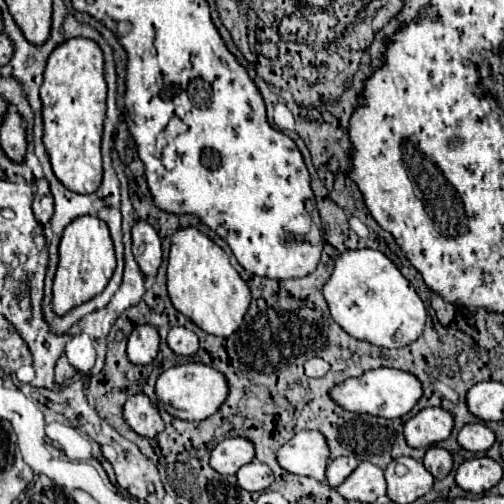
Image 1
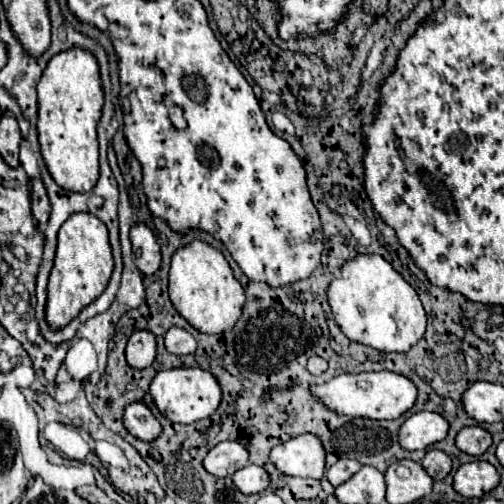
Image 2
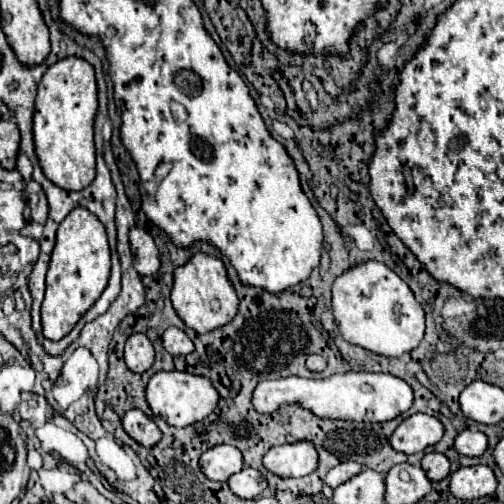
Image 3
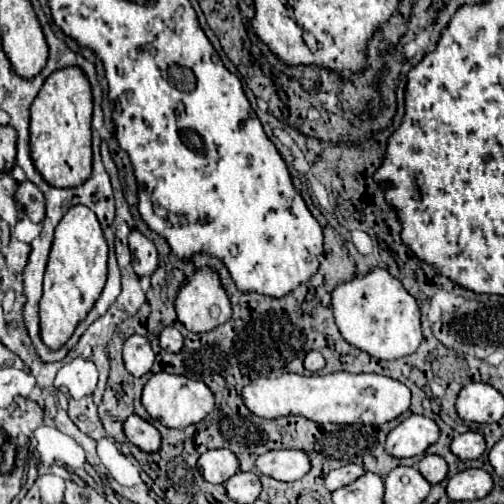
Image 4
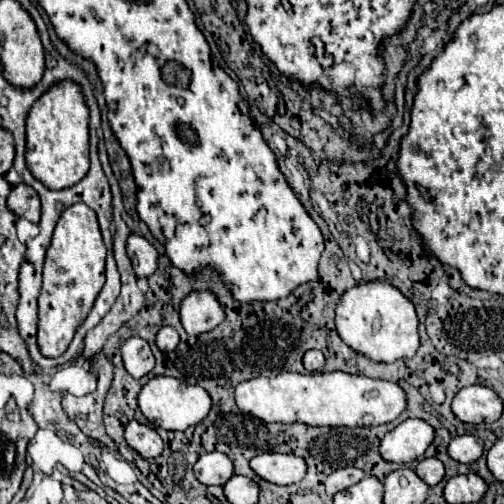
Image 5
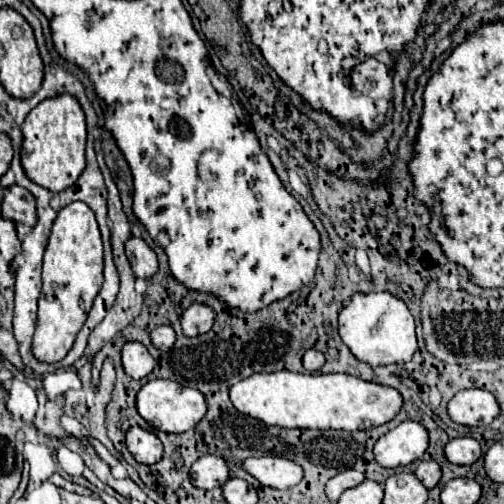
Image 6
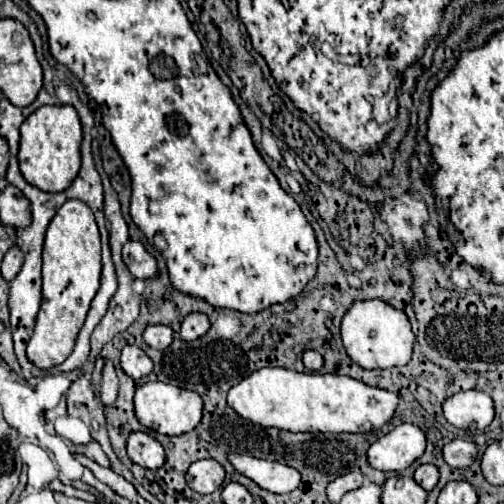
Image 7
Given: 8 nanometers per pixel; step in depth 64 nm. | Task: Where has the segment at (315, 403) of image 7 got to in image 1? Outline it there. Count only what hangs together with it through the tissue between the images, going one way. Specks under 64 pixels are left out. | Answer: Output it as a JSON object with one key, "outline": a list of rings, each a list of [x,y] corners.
{"outline":[[[376,368],[370,370],[358,378],[348,378],[344,384],[334,386],[332,398],[346,410],[350,412],[366,412],[374,416],[384,416],[384,418],[400,418],[408,414],[416,402],[422,398],[424,390],[420,380],[404,370],[394,370],[394,368]]]}

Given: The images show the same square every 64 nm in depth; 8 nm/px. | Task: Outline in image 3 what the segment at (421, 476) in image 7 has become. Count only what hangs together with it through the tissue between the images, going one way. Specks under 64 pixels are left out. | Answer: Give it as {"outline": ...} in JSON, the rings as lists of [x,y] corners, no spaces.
{"outline":[[[428,452],[424,458],[422,458],[422,470],[426,472],[426,476],[434,482],[442,480],[448,476],[450,472],[450,462],[444,454],[440,452]]]}

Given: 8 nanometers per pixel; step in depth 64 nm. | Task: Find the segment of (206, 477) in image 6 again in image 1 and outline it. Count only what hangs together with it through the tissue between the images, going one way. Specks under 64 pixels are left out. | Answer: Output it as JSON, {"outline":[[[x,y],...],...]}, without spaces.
{"outline":[[[244,436],[224,438],[210,456],[210,466],[220,474],[236,474],[240,466],[254,460],[254,448]]]}

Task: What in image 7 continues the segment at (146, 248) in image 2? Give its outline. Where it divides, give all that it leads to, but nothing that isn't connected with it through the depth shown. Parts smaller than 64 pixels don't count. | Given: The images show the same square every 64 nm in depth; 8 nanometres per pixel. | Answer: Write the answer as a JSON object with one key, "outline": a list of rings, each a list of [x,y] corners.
{"outline":[[[136,240],[126,242],[122,256],[124,256],[124,262],[126,262],[126,266],[128,266],[128,270],[132,272],[134,278],[148,280],[156,274],[154,270],[158,270],[154,256],[144,248],[142,242],[136,242]]]}

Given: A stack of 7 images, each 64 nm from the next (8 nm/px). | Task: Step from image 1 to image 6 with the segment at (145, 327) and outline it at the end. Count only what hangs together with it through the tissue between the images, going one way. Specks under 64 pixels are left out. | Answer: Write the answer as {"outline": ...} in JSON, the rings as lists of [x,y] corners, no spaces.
{"outline":[[[126,342],[122,348],[122,366],[128,376],[140,380],[152,372],[156,360],[142,342]]]}

